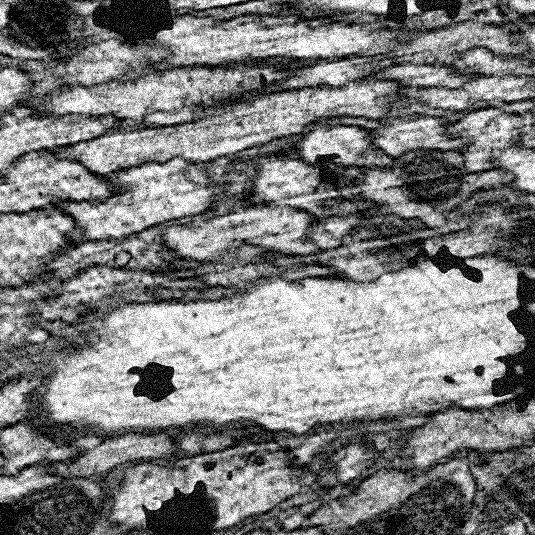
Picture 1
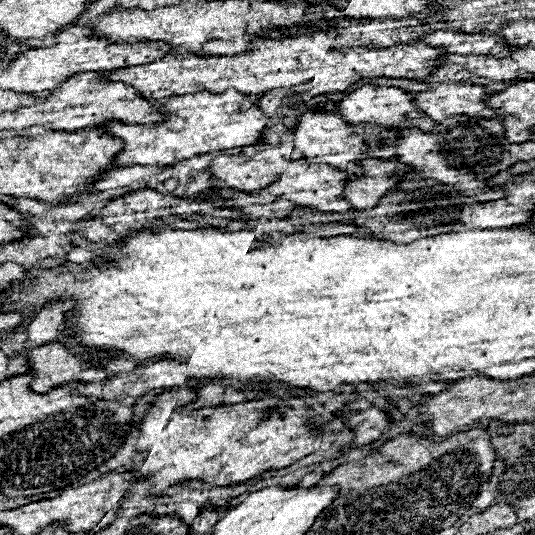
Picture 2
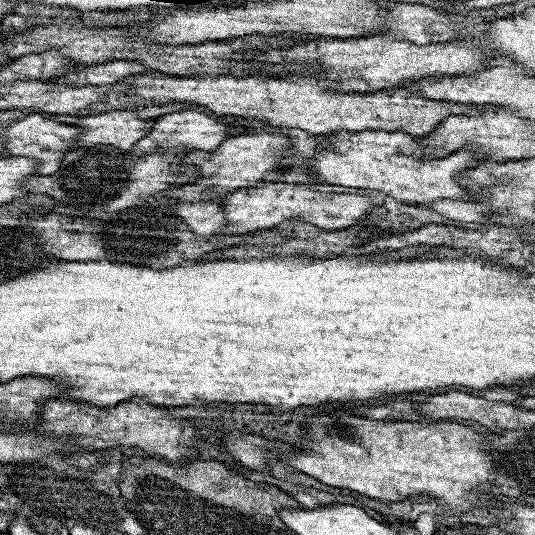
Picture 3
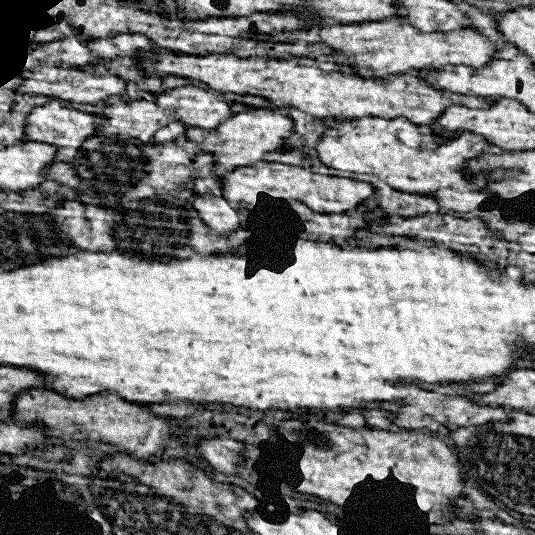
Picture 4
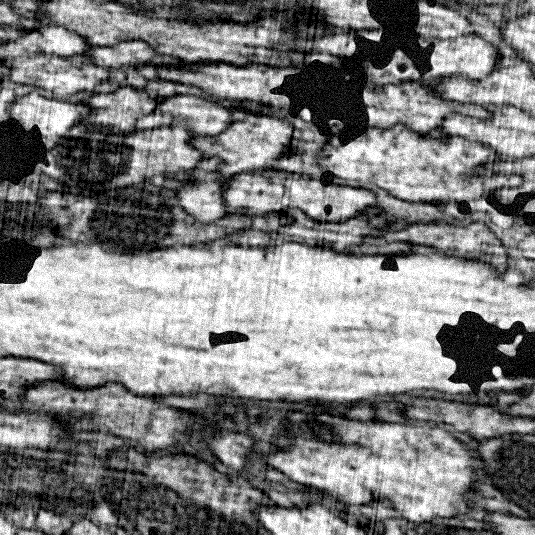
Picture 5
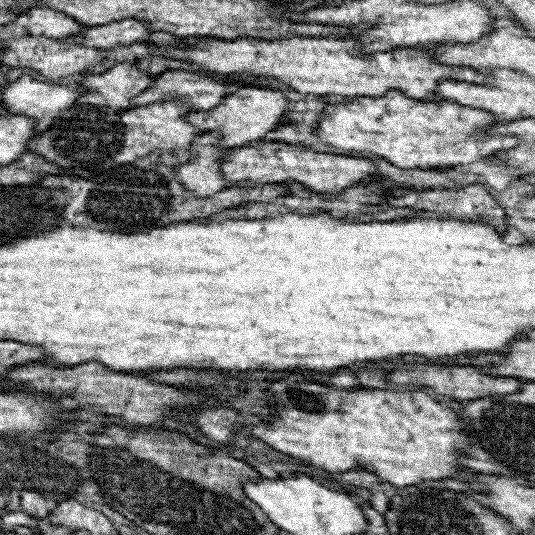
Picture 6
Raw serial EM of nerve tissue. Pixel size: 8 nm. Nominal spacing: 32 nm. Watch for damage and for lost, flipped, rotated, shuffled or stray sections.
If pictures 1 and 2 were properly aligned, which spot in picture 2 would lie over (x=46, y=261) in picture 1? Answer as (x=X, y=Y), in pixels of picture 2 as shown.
(x=95, y=182)

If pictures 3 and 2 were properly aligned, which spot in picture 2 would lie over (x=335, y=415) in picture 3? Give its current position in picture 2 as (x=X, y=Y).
(x=273, y=398)

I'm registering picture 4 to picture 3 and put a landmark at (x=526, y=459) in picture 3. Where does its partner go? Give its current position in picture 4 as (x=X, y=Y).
(x=474, y=455)

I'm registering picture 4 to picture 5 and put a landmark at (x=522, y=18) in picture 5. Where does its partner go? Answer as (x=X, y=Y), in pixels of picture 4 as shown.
(x=525, y=10)

